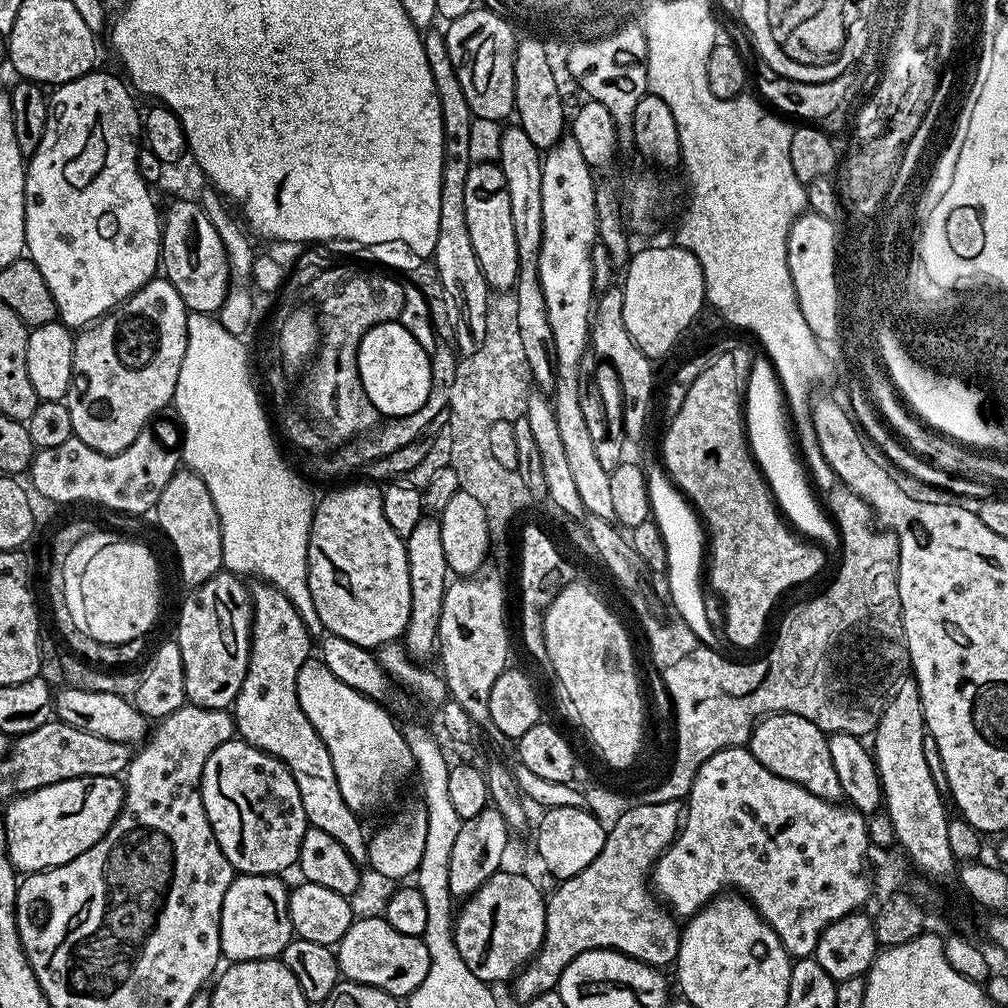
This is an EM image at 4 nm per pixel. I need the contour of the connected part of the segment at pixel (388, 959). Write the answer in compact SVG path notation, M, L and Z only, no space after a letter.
M383 915L353 919L352 925L348 927L340 943L335 945L334 951L343 979L353 980L356 984L381 988L382 991L397 998L409 996L420 985L422 978L426 978L430 970L430 950L424 945L423 939L419 936L410 937L407 934L400 934L387 923Z

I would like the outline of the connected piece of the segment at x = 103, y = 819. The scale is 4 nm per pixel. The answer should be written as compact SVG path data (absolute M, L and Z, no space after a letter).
M87 776L54 782L54 786L42 786L24 796L18 796L7 805L2 826L6 830L8 857L13 868L20 874L45 872L47 868L57 868L60 864L78 858L94 842L98 842L116 821L116 815L124 804L124 781L120 776Z

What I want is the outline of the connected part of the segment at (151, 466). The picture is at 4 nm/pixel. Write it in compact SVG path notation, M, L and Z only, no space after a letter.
M172 414L153 416L147 426L138 434L138 438L134 438L134 442L130 442L130 446L126 446L126 450L113 456L102 454L98 450L86 446L86 442L73 438L62 442L62 446L39 449L33 455L30 488L37 497L39 497L38 495L45 496L46 499L53 500L56 504L76 504L79 500L85 500L88 504L101 504L102 507L113 508L116 512L151 513L156 507L158 498L162 498L162 490L166 490L166 482L170 482L172 475L181 467L181 440L182 432L178 427L177 417Z

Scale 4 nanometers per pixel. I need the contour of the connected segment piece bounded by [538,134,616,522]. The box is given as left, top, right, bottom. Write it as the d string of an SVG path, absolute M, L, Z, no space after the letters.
M565 135L553 148L547 149L542 166L542 250L538 258L538 278L542 282L542 294L546 298L546 316L550 318L550 330L554 330L554 350L556 351L556 385L553 386L550 399L554 418L558 418L558 431L562 434L562 443L566 449L566 459L574 474L574 483L578 494L582 497L585 513L598 515L608 521L615 521L612 492L610 491L610 472L600 463L594 450L594 438L590 438L590 430L586 427L586 418L582 415L580 398L580 363L584 360L584 351L590 348L590 321L594 311L594 293L597 291L594 282L594 266L592 265L592 249L597 247L596 197L597 181L592 180L594 169L582 158L582 150L578 150L578 142L572 135Z

